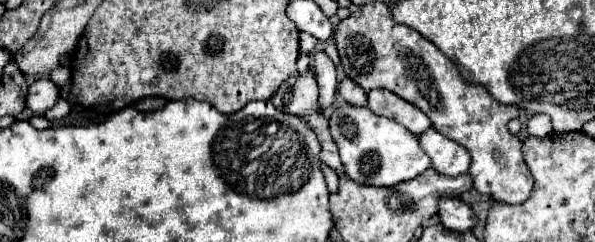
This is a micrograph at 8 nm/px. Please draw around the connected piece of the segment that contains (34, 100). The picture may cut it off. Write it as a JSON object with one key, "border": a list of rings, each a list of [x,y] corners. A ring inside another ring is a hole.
{"border":[[[42,77],[42,79],[38,79],[36,83],[30,85],[30,91],[28,91],[28,107],[34,113],[44,115],[50,107],[56,105],[58,97],[60,97],[58,85],[52,79]]]}

